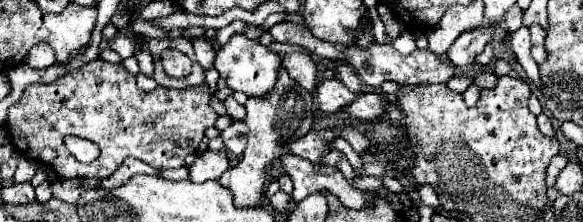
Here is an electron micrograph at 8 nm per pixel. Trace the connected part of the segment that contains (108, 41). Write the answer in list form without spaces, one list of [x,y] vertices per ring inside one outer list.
[[[122,28],[116,32],[114,38],[102,38],[100,53],[105,48],[112,48],[122,58],[130,58],[134,54],[134,32],[130,28]]]

